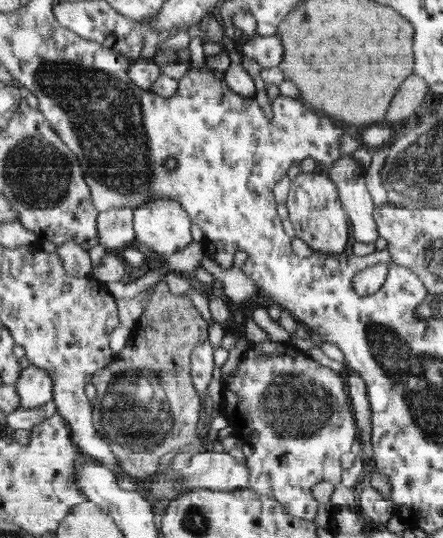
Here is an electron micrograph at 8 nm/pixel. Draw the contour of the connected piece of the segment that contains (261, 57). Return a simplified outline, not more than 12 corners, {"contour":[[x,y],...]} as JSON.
{"contour":[[255,35],[242,54],[263,68],[283,62],[285,48],[278,35]]}

